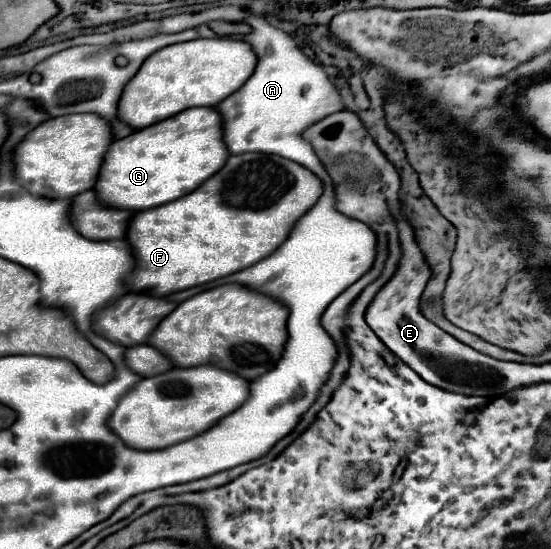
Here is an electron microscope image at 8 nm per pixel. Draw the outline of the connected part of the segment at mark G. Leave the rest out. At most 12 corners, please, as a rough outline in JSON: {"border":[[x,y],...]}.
{"border":[[217,108],[113,140],[95,190],[147,210],[229,156]]}

